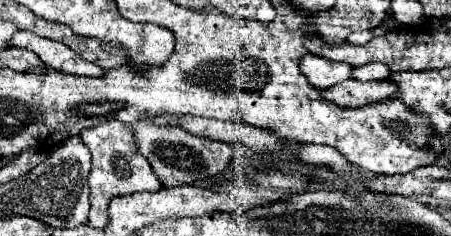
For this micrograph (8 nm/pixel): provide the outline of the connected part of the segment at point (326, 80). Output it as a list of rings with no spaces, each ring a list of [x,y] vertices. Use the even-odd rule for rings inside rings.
[[[306,54],[300,60],[300,72],[306,78],[310,78],[310,82],[318,90],[326,90],[326,88],[332,88],[332,84],[348,80],[352,66],[344,64],[344,62],[330,62],[330,60],[318,58],[314,54]]]

